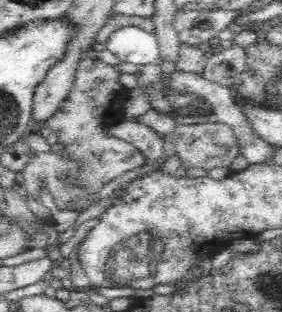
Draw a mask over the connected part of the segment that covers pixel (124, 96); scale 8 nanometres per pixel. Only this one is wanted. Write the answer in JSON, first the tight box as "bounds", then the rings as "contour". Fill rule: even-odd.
{"bounds":[46,58,152,210],"contour":[[[83,58],[76,70],[76,80],[72,90],[68,92],[68,98],[62,100],[60,109],[46,122],[46,126],[64,144],[65,150],[81,162],[75,178],[79,178],[79,184],[90,194],[74,202],[72,210],[86,210],[90,200],[106,184],[147,164],[147,157],[136,146],[104,135],[104,128],[112,128],[114,124],[125,120],[137,119],[152,109],[141,83],[135,88],[125,88],[119,83],[118,76],[116,66],[108,65],[100,58]]]}

